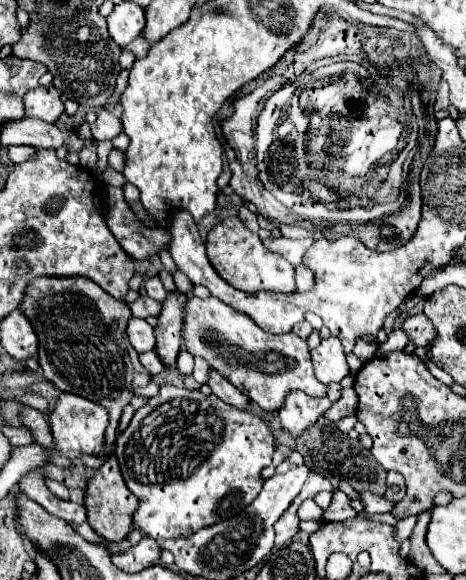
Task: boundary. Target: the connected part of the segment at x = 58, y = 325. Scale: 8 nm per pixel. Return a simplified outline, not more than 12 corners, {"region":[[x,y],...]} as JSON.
{"region":[[85,276],[27,284],[43,376],[109,412],[133,398],[125,302]]}

